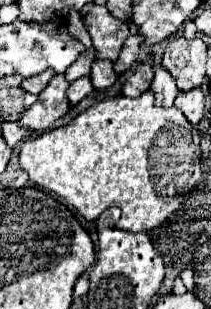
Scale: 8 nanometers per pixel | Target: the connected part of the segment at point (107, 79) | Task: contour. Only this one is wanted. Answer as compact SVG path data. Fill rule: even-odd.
M95 60L89 78L91 78L91 82L93 82L93 86L97 90L105 90L105 88L113 86L115 80L117 80L117 74L113 72L113 62L109 62L109 60Z

